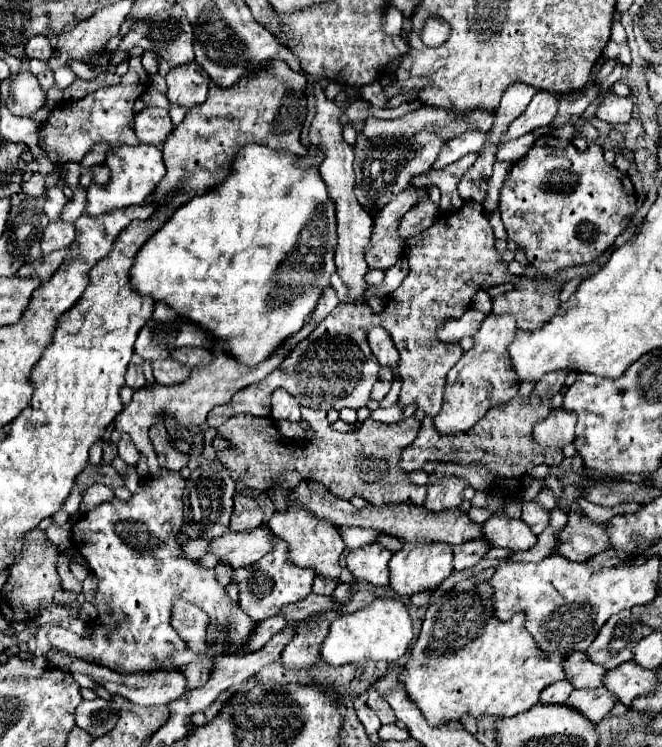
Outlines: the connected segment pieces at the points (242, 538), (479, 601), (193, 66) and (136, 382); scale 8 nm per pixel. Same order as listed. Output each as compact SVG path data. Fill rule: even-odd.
M262 524L252 530L228 530L210 542L210 552L232 568L242 568L258 562L274 548L274 532Z
M470 578L458 582L450 592L438 596L426 610L422 632L412 646L412 654L402 672L402 682L408 696L422 710L430 726L438 726L446 720L460 720L462 714L472 714L476 718L484 714L496 716L516 716L538 704L540 692L556 680L564 678L564 656L542 652L530 632L524 628L526 614L518 612L512 620L498 620L492 614L492 586L484 580L472 584Z
M190 62L172 68L166 76L166 84L168 84L166 98L172 104L182 104L188 110L206 100L210 76L196 62Z
M136 354L132 356L128 370L126 370L126 386L130 386L132 390L140 390L142 386L146 386L146 378L142 374L142 358L138 358Z

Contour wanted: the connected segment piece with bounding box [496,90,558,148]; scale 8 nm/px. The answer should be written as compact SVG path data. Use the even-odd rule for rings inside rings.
M540 90L534 96L534 100L528 104L528 108L508 126L508 130L504 130L496 148L502 148L504 142L508 142L508 140L514 140L528 132L534 132L540 126L550 126L552 118L556 116L556 110L558 110L558 94Z

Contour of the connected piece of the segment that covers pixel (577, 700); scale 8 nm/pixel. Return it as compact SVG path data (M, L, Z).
M600 686L600 688L586 688L586 690L572 690L570 700L566 700L568 706L578 708L582 714L586 714L586 718L600 722L616 704L616 696L612 692L608 692L608 688Z

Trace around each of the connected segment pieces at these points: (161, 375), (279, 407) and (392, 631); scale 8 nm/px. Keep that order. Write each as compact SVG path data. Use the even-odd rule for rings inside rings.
M154 360L152 362L154 368L154 378L156 384L180 384L182 380L186 380L190 376L190 368L184 364L178 364L176 360Z
M278 388L272 394L272 418L274 420L292 420L292 422L300 420L300 404L296 402L296 398L290 392Z
M376 598L366 608L356 610L352 614L344 614L334 624L330 624L330 634L320 648L322 660L332 666L362 662L362 660L384 660L396 662L402 658L412 644L412 618L408 614L408 606L398 598Z

